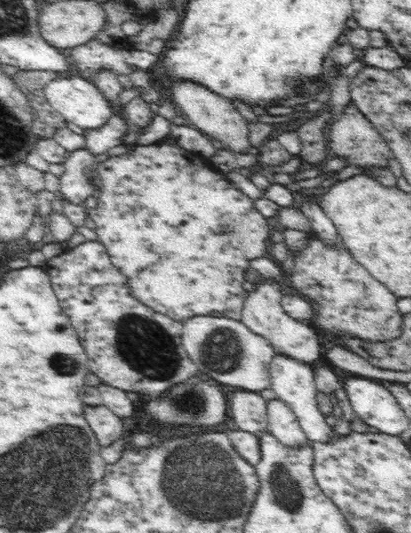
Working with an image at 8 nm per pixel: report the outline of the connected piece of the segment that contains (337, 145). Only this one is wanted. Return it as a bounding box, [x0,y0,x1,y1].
[326,101,394,169]

